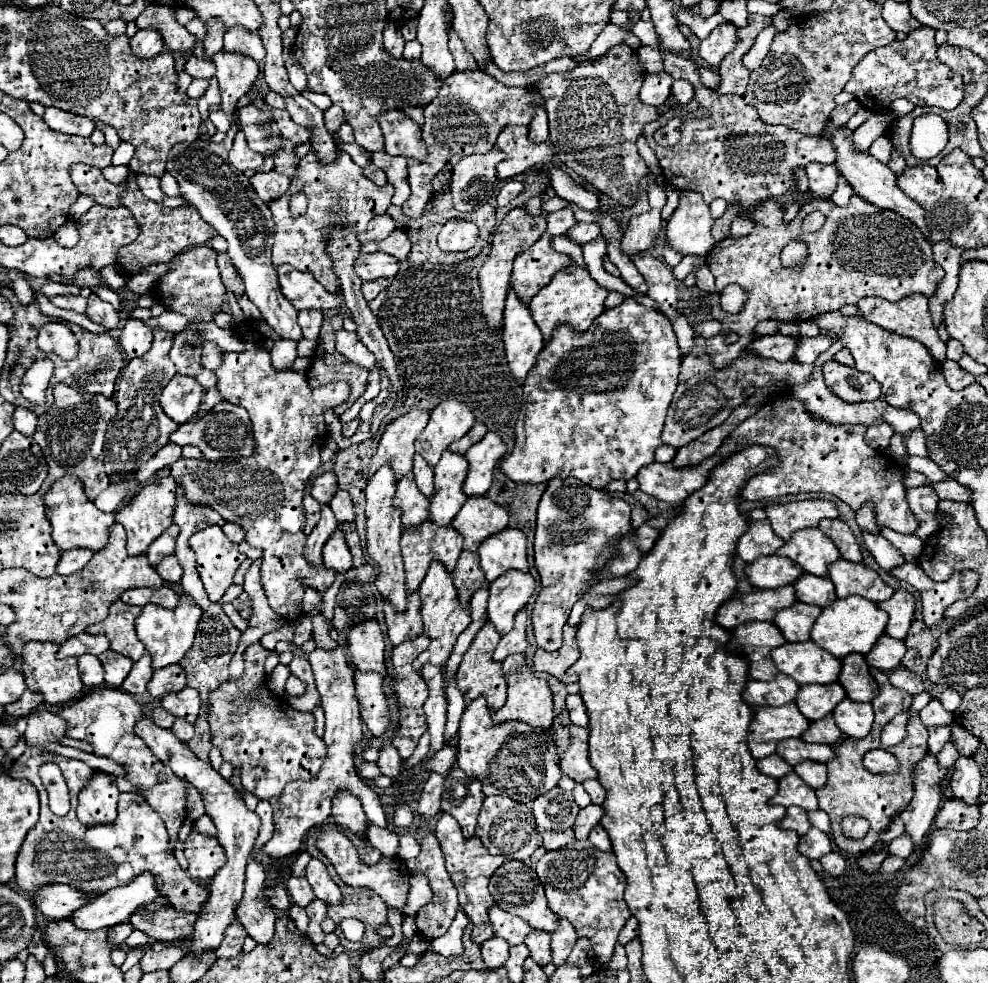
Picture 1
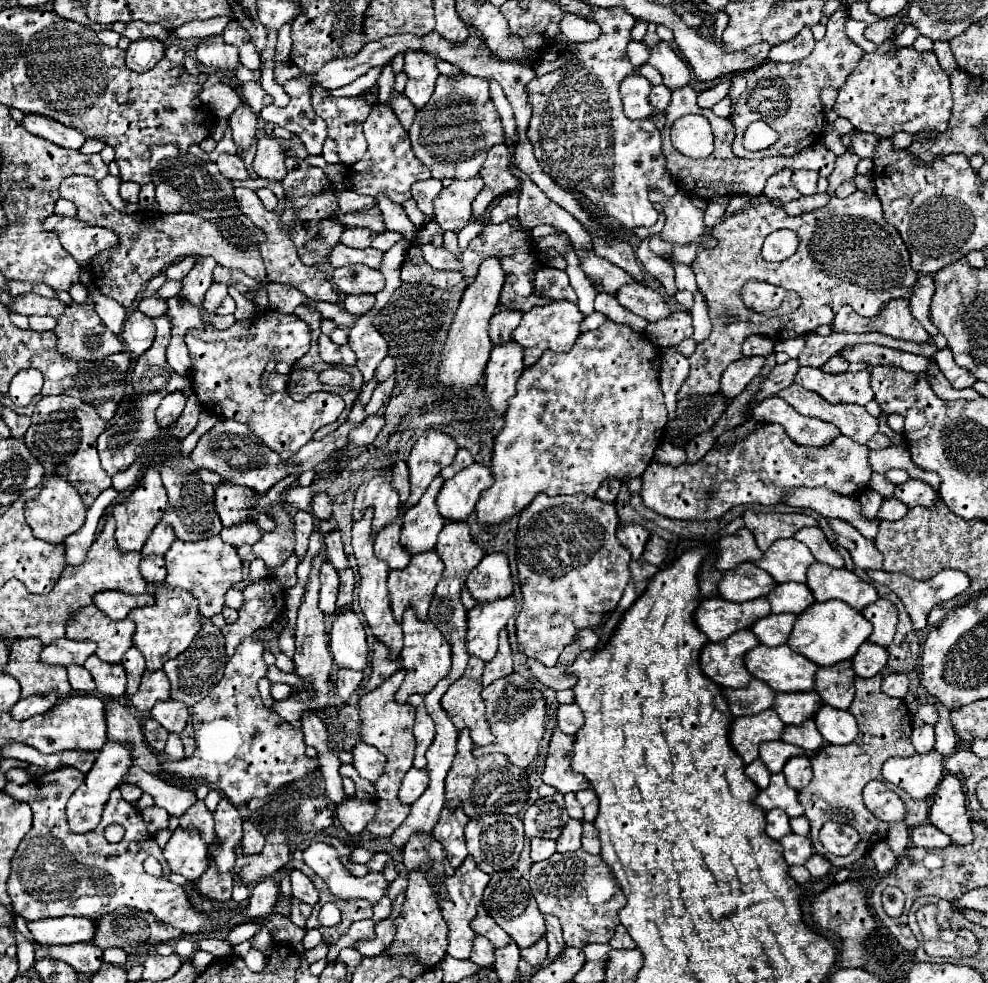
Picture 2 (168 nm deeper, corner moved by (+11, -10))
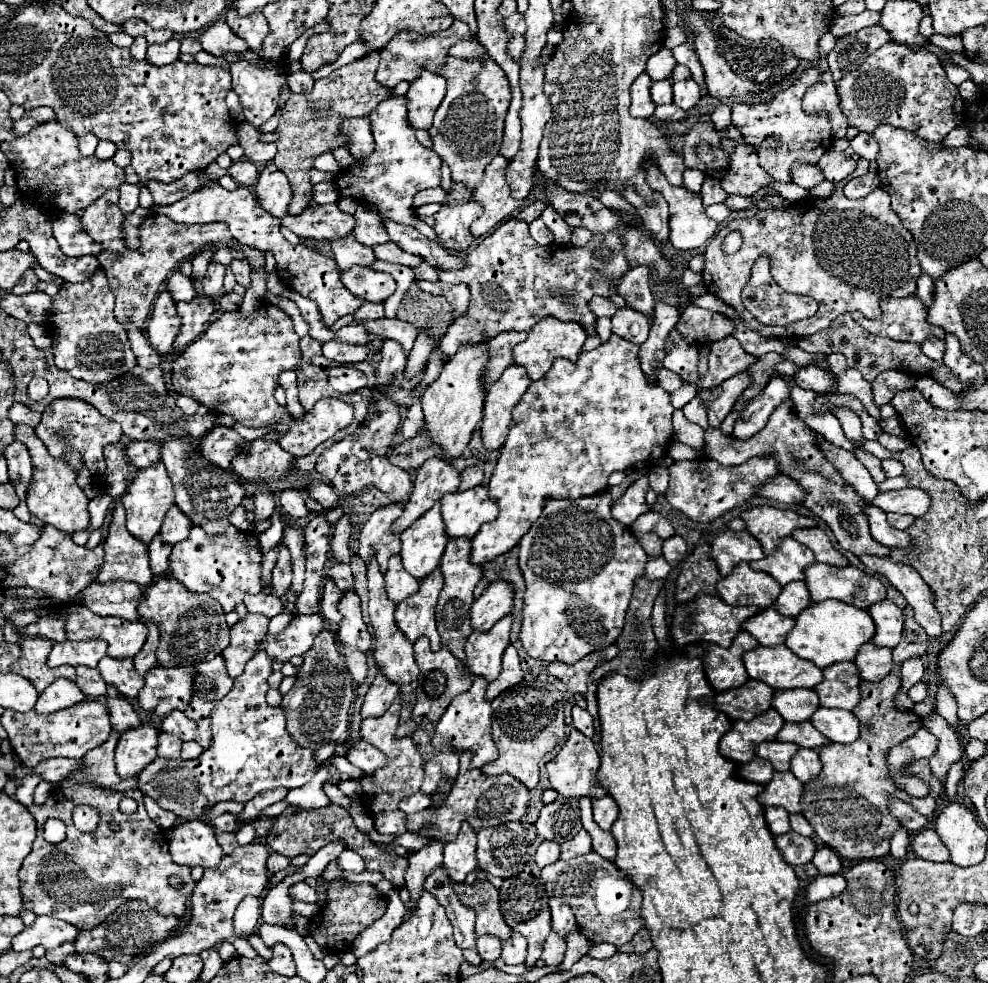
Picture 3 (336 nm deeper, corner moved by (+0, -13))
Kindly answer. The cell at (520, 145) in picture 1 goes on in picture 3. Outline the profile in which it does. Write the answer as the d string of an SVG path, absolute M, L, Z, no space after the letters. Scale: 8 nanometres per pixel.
M496 155L494 161L486 167L482 183L474 191L474 199L484 205L484 213L470 227L474 237L490 233L500 221L508 219L514 211L522 209L524 205L524 201L514 199L510 195L510 187L506 183L506 167L508 159Z

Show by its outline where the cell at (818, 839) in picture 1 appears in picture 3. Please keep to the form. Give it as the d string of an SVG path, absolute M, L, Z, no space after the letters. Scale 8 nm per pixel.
M790 831L788 835L780 835L776 837L776 845L782 851L784 859L790 865L802 865L802 863L810 863L814 853L816 853L816 843L812 837L804 837L798 835L794 831Z

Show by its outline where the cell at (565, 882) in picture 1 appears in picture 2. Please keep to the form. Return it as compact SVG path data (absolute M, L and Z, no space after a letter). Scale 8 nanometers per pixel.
M585 850L553 854L551 858L531 866L529 884L539 910L561 920L565 946L583 948L591 942L609 942L615 928L621 924L617 912L627 900L611 868L605 864L605 860L601 860L601 856L593 856Z

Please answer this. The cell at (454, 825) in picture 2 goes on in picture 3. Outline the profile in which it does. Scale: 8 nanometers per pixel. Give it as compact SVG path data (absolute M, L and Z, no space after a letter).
M464 821L460 833L454 841L444 845L444 865L448 867L448 875L456 883L464 883L466 875L478 867L476 859L476 831Z

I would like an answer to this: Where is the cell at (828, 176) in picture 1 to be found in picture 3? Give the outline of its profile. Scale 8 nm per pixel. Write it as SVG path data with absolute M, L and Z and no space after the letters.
M796 163L796 167L792 167L792 181L804 189L812 189L816 187L820 181L824 179L822 171L816 165L804 165L804 163Z

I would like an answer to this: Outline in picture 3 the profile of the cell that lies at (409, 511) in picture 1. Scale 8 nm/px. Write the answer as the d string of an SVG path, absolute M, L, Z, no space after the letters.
M392 555L388 561L388 571L384 573L386 577L386 593L394 603L400 603L408 595L418 591L418 579L412 577L404 567L400 555Z

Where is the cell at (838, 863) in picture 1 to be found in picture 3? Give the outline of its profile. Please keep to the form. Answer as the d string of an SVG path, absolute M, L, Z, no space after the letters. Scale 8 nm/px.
M818 847L812 863L820 871L820 875L836 875L842 869L840 857L832 849L828 849L828 847Z

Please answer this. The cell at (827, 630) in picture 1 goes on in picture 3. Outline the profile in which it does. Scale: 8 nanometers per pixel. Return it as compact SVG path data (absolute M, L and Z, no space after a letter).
M832 599L824 603L812 603L812 607L804 609L796 617L796 625L786 637L786 647L798 657L804 657L814 665L818 665L820 669L824 669L840 661L854 661L860 647L868 643L874 637L874 633L876 633L874 621L868 611Z

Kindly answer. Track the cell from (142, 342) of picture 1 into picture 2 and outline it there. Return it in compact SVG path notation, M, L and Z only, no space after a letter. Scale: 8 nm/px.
M135 310L125 322L125 330L123 330L121 338L125 342L125 350L131 356L135 356L135 358L141 356L153 344L153 338L155 338L153 318Z

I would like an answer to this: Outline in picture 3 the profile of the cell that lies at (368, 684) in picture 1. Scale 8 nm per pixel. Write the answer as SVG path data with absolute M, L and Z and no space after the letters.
M340 645L340 653L346 657L346 665L348 665L352 679L356 683L364 683L366 673L368 673L366 655L362 651L352 651L352 647L344 647L344 645Z

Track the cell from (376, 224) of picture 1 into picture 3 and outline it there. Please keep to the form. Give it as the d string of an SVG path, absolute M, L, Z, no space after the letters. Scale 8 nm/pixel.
M367 203L358 204L355 217L358 223L354 229L354 237L358 243L362 243L366 247L374 247L374 245L386 243L390 239L388 233L384 231L384 225L380 223L380 215Z

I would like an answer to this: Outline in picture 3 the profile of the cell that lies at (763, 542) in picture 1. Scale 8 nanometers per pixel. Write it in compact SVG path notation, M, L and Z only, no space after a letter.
M726 529L720 533L712 543L712 557L718 563L720 575L726 577L732 573L732 569L742 561L754 561L764 559L764 551L760 541L752 537L748 531L730 531Z

